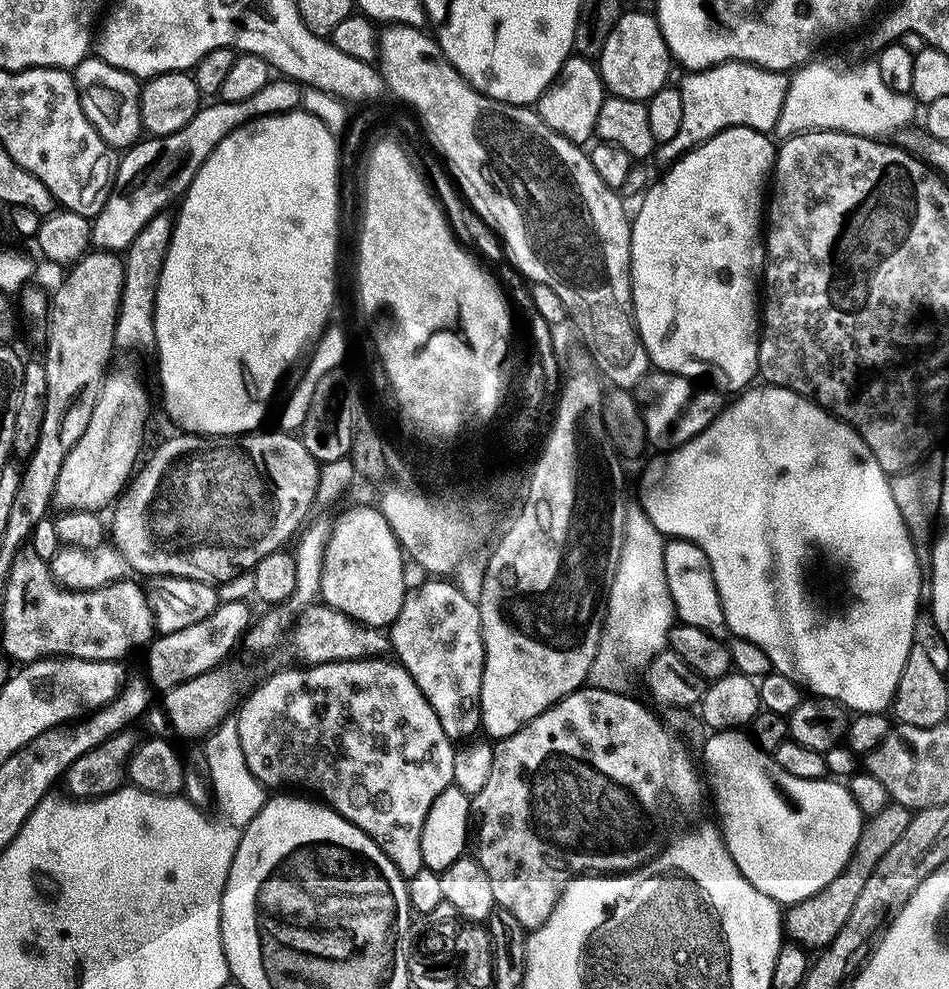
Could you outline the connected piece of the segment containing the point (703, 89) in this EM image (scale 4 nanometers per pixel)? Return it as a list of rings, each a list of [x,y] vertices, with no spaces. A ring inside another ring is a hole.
[[[733,62],[691,73],[680,84],[685,103],[685,121],[681,133],[666,144],[657,147],[656,160],[668,168],[688,152],[712,140],[729,128],[752,129],[765,134],[773,133],[783,110],[790,78],[787,73],[766,71],[752,64]]]

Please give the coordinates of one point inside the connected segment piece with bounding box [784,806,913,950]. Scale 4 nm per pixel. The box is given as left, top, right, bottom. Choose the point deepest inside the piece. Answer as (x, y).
(815, 924)

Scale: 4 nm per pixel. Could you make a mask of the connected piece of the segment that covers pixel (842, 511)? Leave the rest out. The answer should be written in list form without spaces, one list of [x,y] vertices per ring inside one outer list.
[[[753,386],[743,394],[737,395],[736,400],[727,405],[724,411],[720,413],[719,418],[712,423],[709,428],[702,434],[698,434],[698,438],[694,438],[688,444],[684,444],[667,454],[661,455],[661,460],[656,460],[644,472],[644,485],[640,488],[640,500],[644,512],[650,518],[650,522],[654,522],[654,526],[659,530],[665,538],[671,538],[673,541],[688,540],[691,544],[697,544],[706,554],[706,558],[710,558],[710,566],[714,570],[714,582],[718,586],[718,594],[722,602],[722,610],[724,611],[724,622],[727,631],[733,637],[741,640],[748,640],[754,646],[758,646],[762,650],[766,650],[766,658],[770,658],[773,669],[781,672],[786,678],[795,680],[801,688],[807,690],[813,697],[822,700],[835,700],[837,704],[843,704],[849,713],[874,715],[876,713],[887,713],[893,707],[893,700],[896,697],[896,691],[899,688],[899,682],[902,681],[903,668],[910,658],[911,650],[914,647],[915,640],[915,624],[922,615],[920,609],[920,595],[926,592],[926,573],[920,569],[918,562],[918,554],[916,547],[912,541],[910,530],[906,526],[906,518],[902,518],[902,510],[898,510],[898,502],[894,502],[894,490],[892,489],[892,480],[888,473],[882,470],[882,466],[878,466],[878,458],[874,458],[874,454],[870,454],[870,446],[866,446],[866,442],[862,442],[862,438],[848,424],[843,424],[837,420],[835,416],[824,411],[814,402],[810,402],[806,398],[802,398],[798,394],[794,394],[785,388],[773,388],[771,386]]]

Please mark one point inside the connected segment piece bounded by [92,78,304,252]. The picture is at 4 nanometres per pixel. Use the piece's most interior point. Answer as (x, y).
(153, 171)

